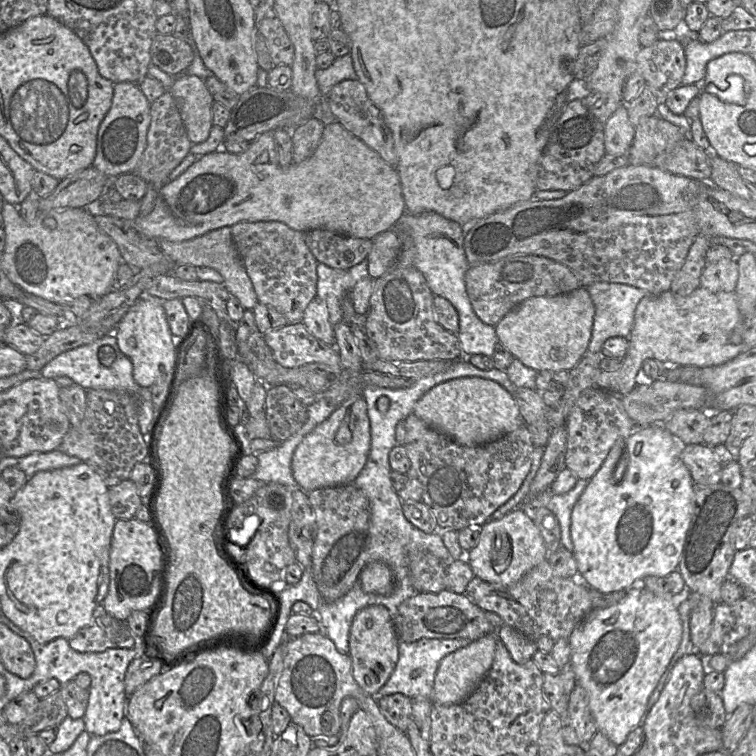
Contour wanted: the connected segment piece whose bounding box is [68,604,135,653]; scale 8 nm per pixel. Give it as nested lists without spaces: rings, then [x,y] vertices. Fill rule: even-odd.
[[[102,604],[94,610],[89,624],[68,641],[72,649],[81,653],[135,646],[135,638],[126,621],[112,617]]]

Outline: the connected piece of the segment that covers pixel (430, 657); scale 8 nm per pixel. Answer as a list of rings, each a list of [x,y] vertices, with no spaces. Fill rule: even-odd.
[[[422,638],[415,642],[399,642],[398,661],[387,682],[374,695],[378,702],[382,697],[400,693],[409,698],[424,697],[430,700],[435,674],[440,661],[448,654],[470,644],[468,639],[428,639]]]

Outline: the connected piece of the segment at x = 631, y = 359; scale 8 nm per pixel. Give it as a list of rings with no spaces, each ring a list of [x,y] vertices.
[[[699,287],[686,297],[671,291],[643,297],[635,310],[634,324],[628,337],[629,348],[622,366],[612,372],[601,371],[594,386],[621,396],[640,382],[646,359],[660,364],[715,367],[747,351],[743,340],[745,318],[740,313],[735,292],[714,293]]]

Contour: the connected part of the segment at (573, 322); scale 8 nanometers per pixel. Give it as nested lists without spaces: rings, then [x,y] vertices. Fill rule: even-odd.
[[[582,285],[569,293],[526,299],[495,325],[495,331],[498,340],[525,366],[537,372],[569,371],[579,363],[588,349],[594,315],[593,300]]]

